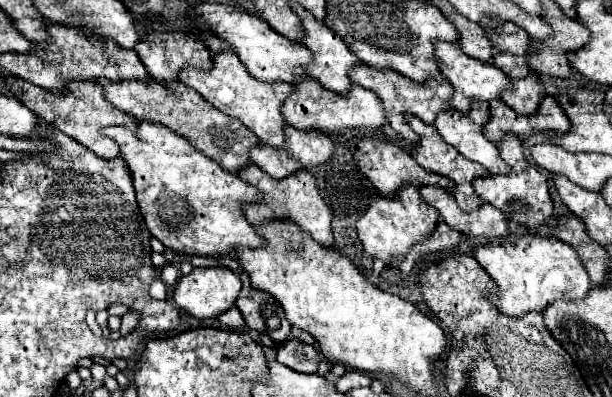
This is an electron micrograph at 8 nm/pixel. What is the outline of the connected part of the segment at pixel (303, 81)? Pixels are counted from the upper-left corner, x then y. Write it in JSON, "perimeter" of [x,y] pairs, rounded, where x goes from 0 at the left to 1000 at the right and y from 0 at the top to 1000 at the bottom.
{"perimeter":[[[487,191],[480,207],[480,232],[464,252],[461,262],[461,292],[467,302],[467,312],[493,327],[493,322],[516,322],[526,332],[562,332],[562,322],[569,327],[582,327],[582,332],[618,332],[618,322],[624,312],[631,312],[631,292],[624,287],[624,257],[621,247],[585,217],[575,212],[572,232],[565,242],[552,242],[539,227],[533,227],[529,217],[520,212],[520,202],[507,196],[507,191]]]}

